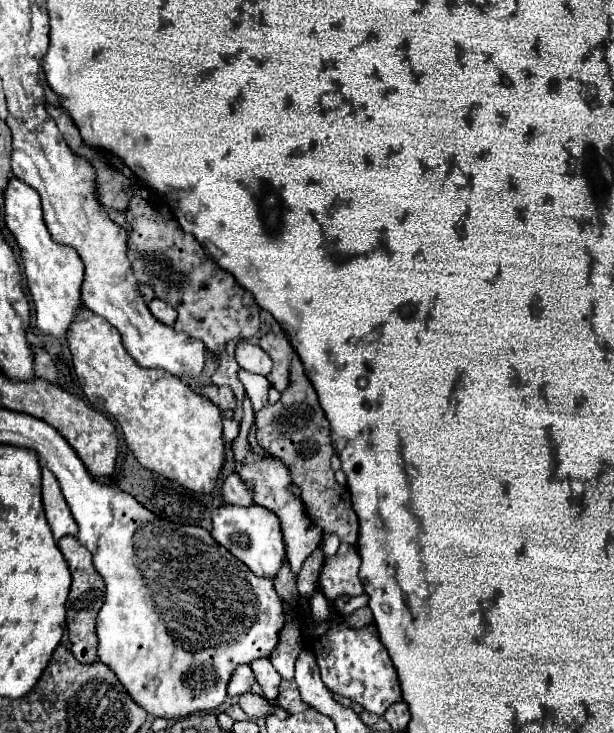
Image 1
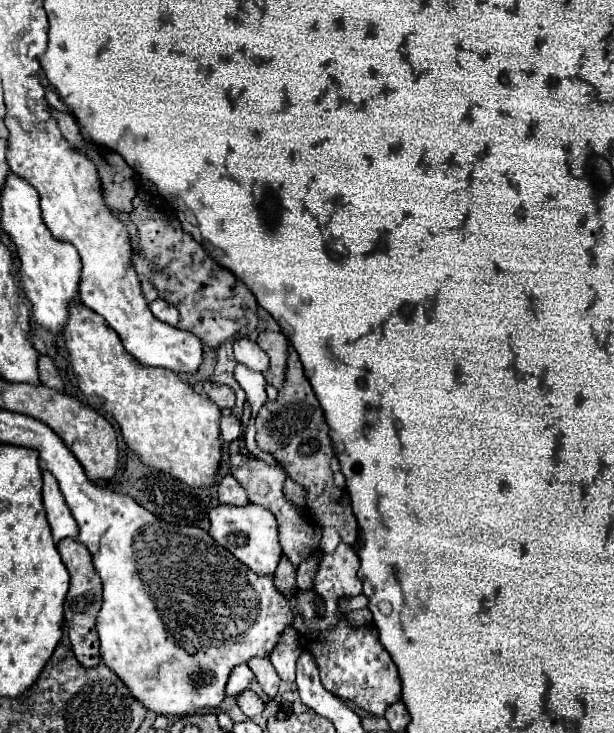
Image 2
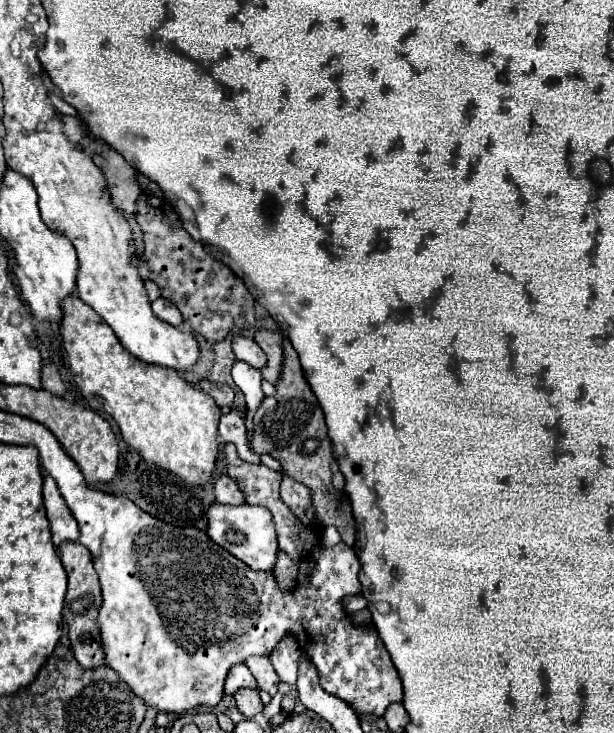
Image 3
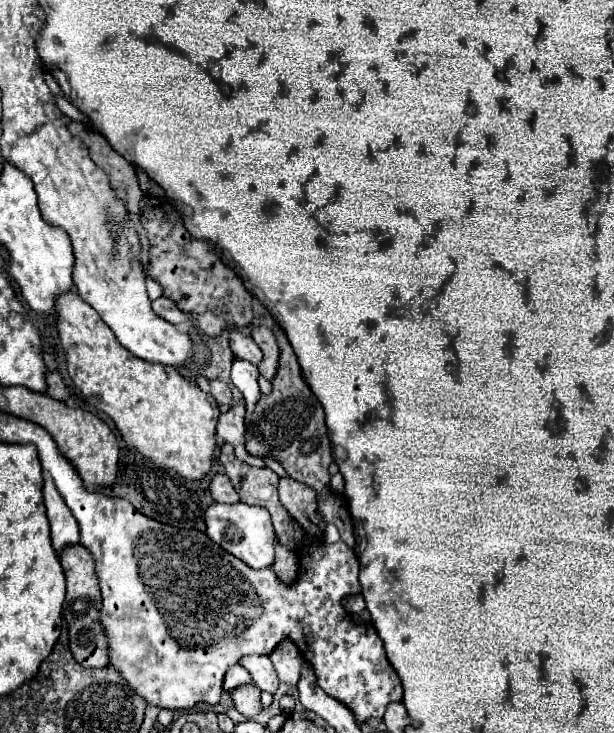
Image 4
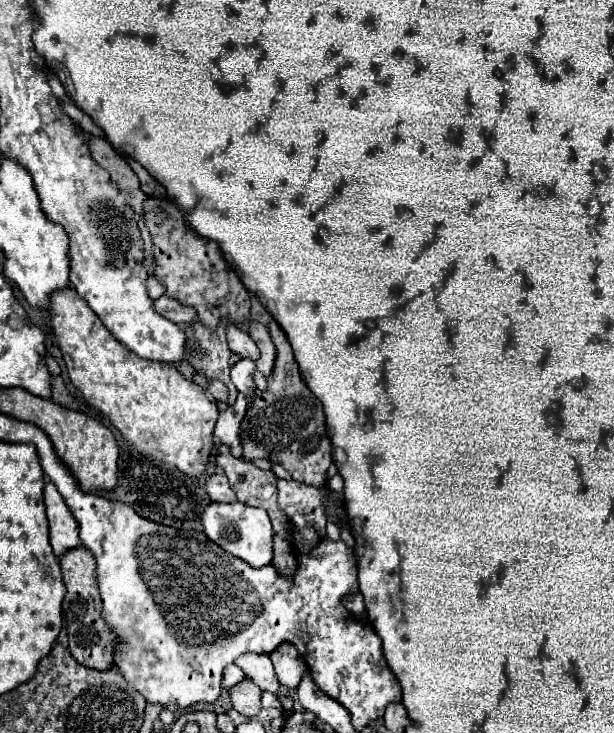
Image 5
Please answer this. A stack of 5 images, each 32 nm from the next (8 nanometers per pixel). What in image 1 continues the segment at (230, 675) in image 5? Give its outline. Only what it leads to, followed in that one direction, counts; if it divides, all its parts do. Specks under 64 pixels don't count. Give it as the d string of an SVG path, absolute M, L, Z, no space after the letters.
M238 666L236 672L232 674L232 680L228 682L228 696L238 698L244 692L254 692L264 696L261 687L256 684L256 678L250 666Z

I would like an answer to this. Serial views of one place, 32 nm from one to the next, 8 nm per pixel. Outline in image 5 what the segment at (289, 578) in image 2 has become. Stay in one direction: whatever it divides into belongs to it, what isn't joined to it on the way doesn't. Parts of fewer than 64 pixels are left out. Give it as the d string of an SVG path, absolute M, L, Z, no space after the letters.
M274 534L272 546L274 546L274 560L272 560L272 564L276 566L276 570L282 576L292 576L294 574L294 568L296 568L296 556L292 554L290 542Z

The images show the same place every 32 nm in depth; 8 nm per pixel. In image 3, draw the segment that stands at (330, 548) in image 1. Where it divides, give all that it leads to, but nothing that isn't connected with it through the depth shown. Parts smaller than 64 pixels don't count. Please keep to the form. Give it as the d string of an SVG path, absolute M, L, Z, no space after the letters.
M326 526L324 532L322 532L322 544L324 544L326 548L332 548L332 546L338 544L338 542L340 542L340 534L338 534L336 527Z

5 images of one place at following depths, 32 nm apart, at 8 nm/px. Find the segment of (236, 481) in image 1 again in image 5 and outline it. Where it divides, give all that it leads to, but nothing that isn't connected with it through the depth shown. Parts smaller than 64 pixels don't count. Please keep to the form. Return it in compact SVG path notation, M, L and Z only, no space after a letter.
M212 474L206 480L206 492L212 502L234 502L236 494L232 492L228 478L224 474Z

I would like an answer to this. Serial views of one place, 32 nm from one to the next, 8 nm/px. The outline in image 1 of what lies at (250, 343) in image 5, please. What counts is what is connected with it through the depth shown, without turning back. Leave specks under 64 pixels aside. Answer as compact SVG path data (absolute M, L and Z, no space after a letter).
M240 340L236 344L236 360L244 370L254 374L266 376L272 370L272 360L268 358L268 354L260 346L250 344L248 340Z

